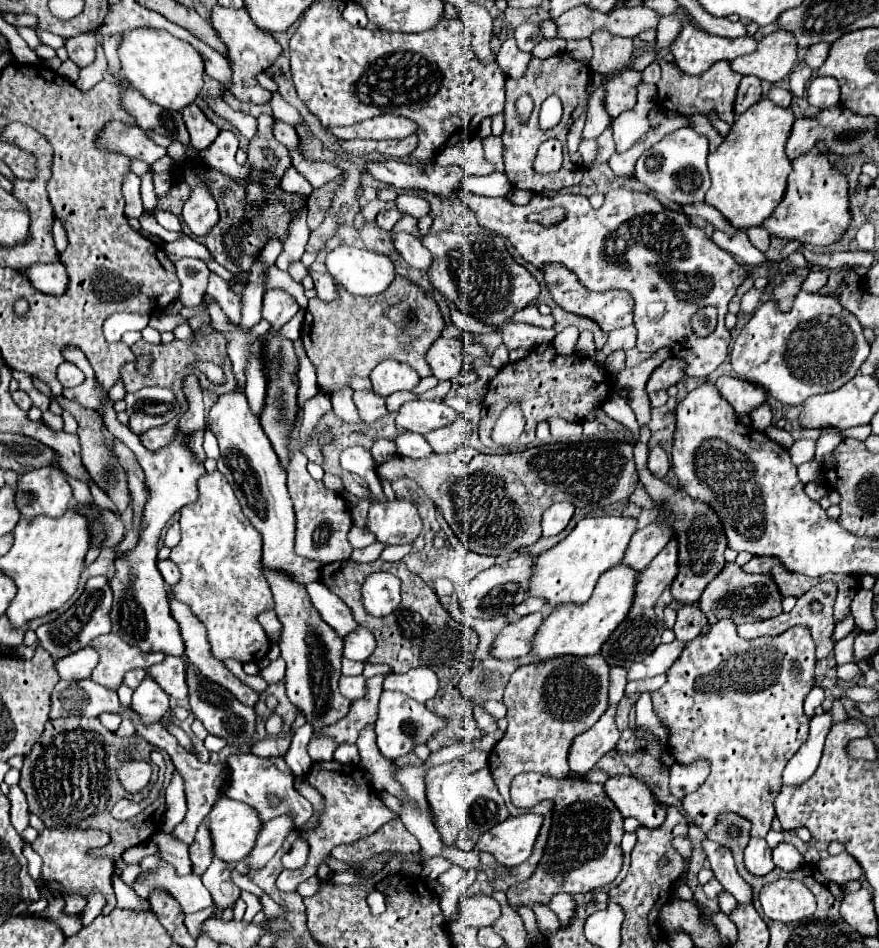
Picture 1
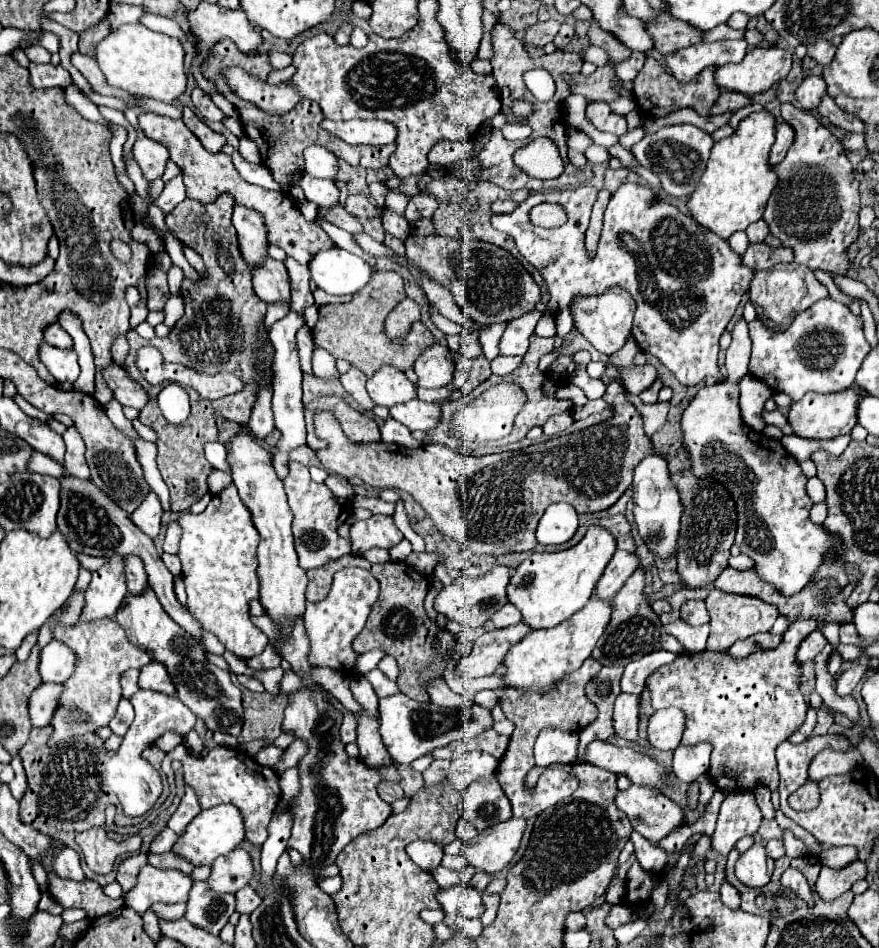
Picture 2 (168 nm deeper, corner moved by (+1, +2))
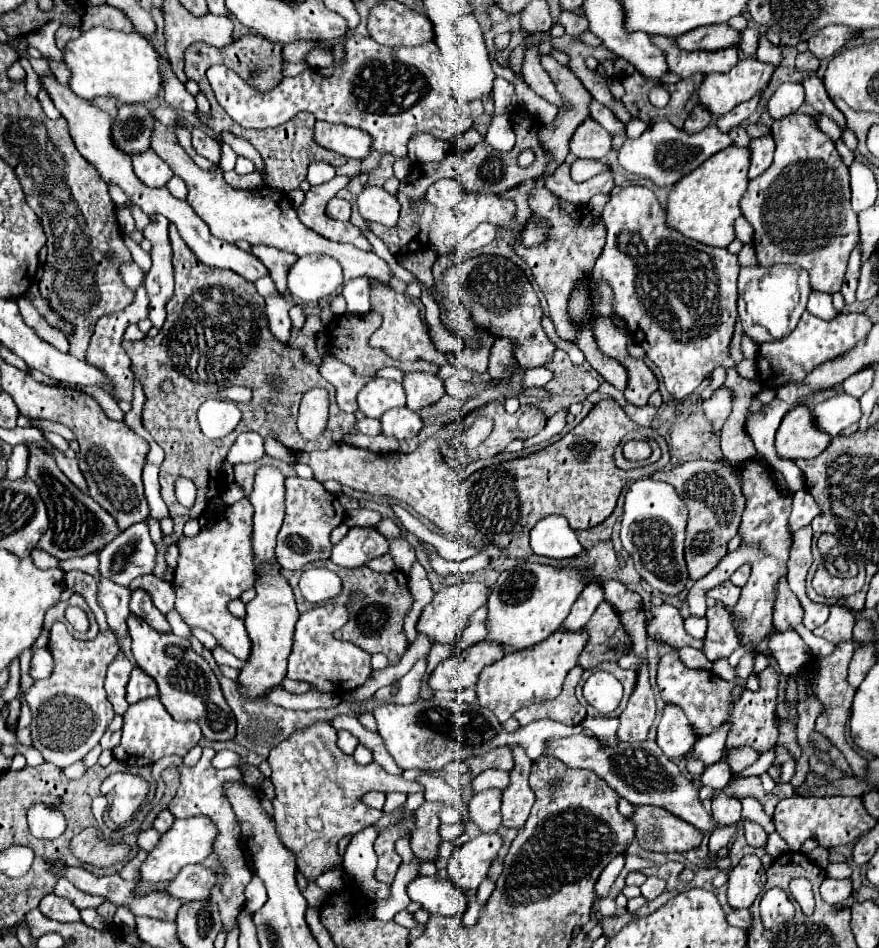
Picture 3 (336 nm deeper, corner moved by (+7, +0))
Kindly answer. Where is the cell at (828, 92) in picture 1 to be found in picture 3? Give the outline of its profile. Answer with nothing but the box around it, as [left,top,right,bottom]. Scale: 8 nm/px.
[768,83,804,119]

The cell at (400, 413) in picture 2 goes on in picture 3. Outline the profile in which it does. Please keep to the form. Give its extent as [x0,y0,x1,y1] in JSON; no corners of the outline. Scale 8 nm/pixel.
[380,407,424,439]

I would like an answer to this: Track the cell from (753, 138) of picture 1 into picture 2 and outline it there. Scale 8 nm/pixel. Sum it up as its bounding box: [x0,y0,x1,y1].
[688,111,778,239]

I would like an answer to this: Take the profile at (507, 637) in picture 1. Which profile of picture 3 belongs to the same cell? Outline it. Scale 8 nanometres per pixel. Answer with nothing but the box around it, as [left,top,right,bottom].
[430,639,506,691]

